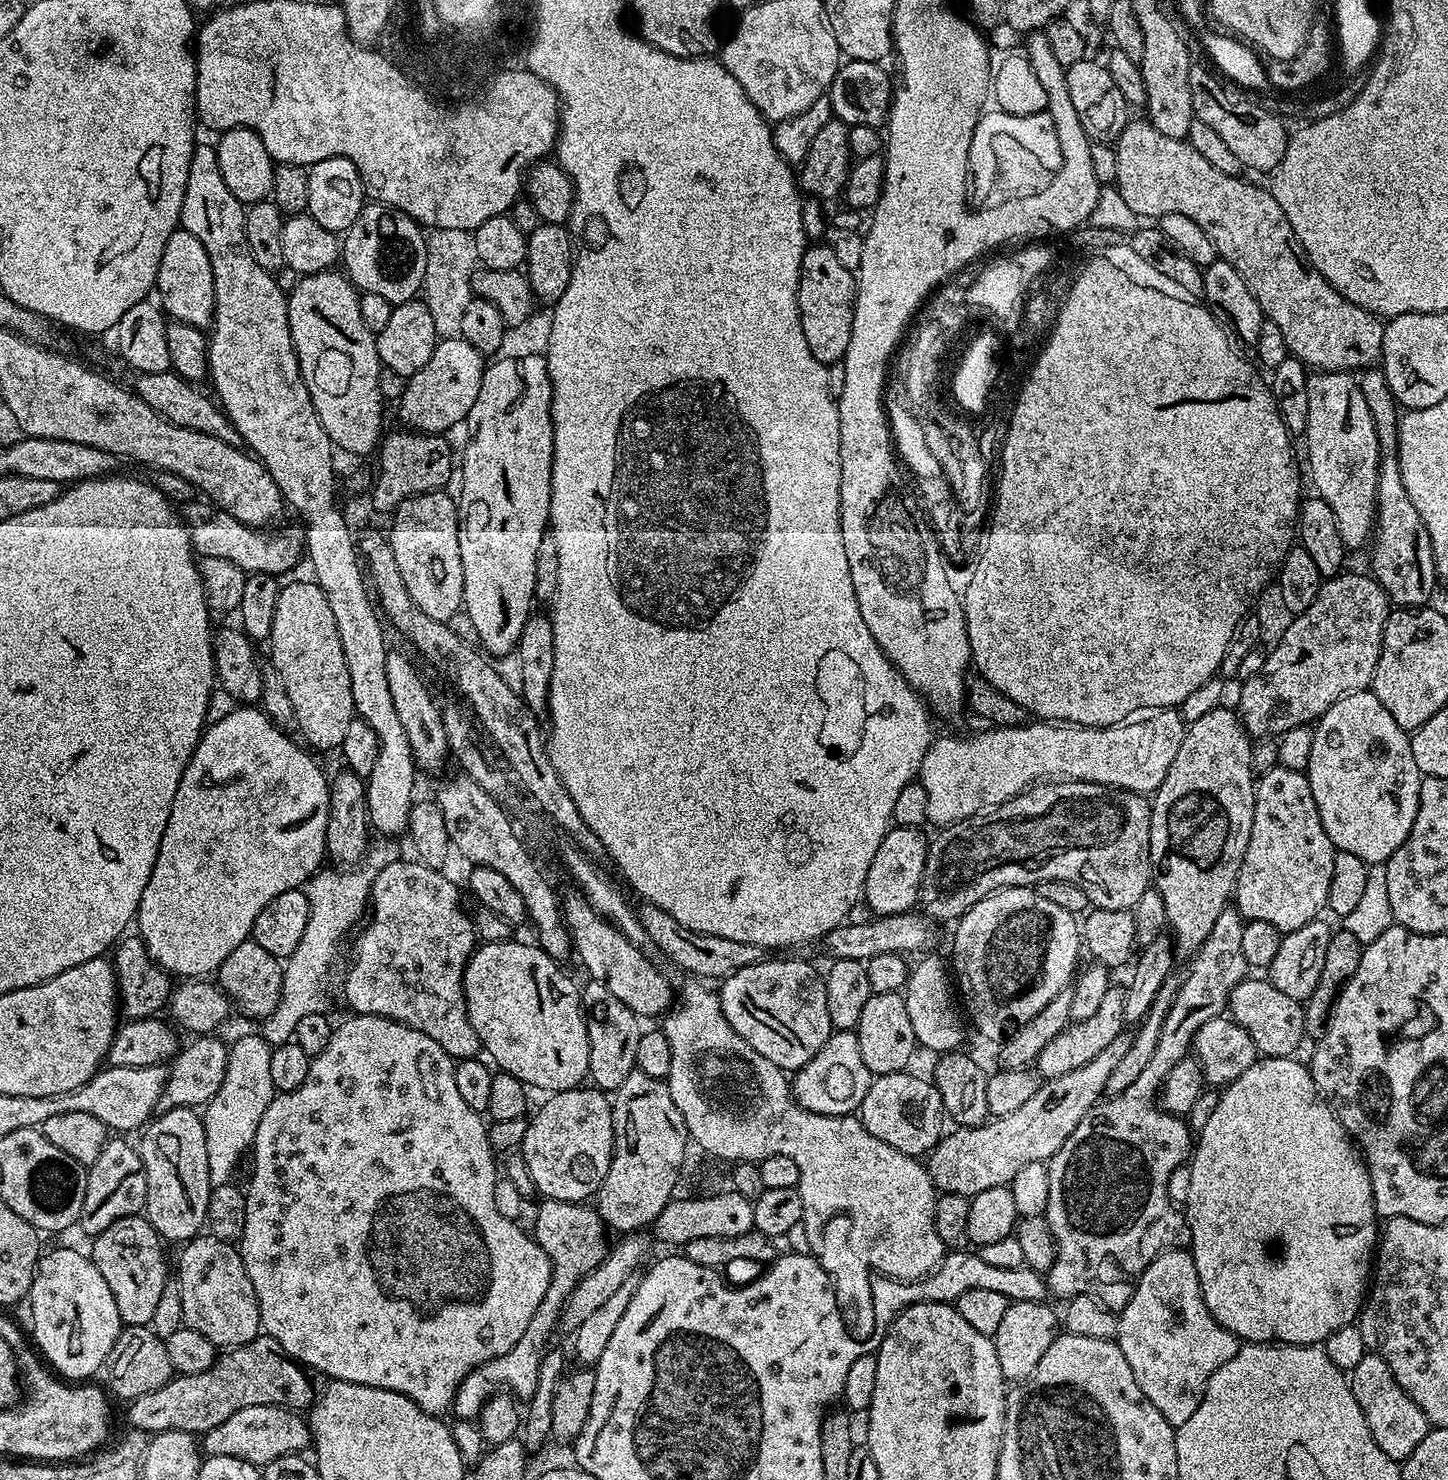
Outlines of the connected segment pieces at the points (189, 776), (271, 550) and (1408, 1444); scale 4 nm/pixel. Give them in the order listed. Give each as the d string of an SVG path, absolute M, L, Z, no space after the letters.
M238 706L233 712L226 714L222 722L214 722L205 727L198 746L178 782L178 794L174 794L174 806L170 806L170 822L166 822L162 842L158 846L158 858L154 862L150 882L146 882L146 890L142 890L142 902L135 919L135 923L140 924L138 935L144 939L144 945L148 947L157 964L173 977L204 978L209 975L207 972L215 973L222 966L222 962L230 958L230 950L234 950L234 946L251 937L258 914L266 910L269 902L286 890L307 884L310 877L321 871L325 863L324 821L328 815L330 780L327 775L324 777L324 772L316 765L315 758L307 752L309 749L299 748L286 733L288 732L283 727L273 723L267 713L259 707Z
M193 502L183 505L182 508L182 522L188 527L192 551L197 557L226 558L229 562L234 562L234 566L238 566L245 574L261 572L277 578L283 577L283 572L290 571L299 560L302 560L302 540L297 533L295 536L292 532L276 533L270 532L271 530L265 530L263 527L252 527L243 524L238 518L232 517L211 502L200 503Z
M1364 1356L1350 1373L1350 1383L1354 1398L1358 1398L1358 1406L1362 1406L1366 1426L1370 1426L1370 1434L1374 1434L1374 1442L1378 1442L1378 1447L1390 1454L1390 1458L1403 1462L1430 1430L1426 1414L1422 1414L1410 1394L1398 1386L1394 1374L1390 1374L1390 1366L1386 1366L1381 1356Z

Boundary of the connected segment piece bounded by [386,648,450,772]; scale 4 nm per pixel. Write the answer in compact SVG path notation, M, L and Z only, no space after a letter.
M396 648L389 649L387 654L386 682L389 683L394 710L406 728L417 769L422 772L424 770L434 772L440 769L450 756L445 724L441 720L441 707L432 700L432 694L415 664Z

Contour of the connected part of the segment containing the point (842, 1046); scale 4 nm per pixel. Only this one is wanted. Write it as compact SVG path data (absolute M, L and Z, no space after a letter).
M836 1030L824 1043L822 1050L818 1050L818 1054L814 1054L810 1062L806 1062L806 1066L795 1069L790 1087L798 1106L823 1116L846 1116L859 1109L862 1098L866 1098L866 1090L873 1079L872 1072L866 1070L866 1062L862 1062L855 1031Z

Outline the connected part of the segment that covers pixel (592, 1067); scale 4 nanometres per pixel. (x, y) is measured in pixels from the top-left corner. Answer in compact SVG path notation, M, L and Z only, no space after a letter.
M589 979L588 985L580 988L580 1009L584 1011L584 1021L586 1022L586 1034L590 1042L590 1062L588 1063L588 1076L591 1083L605 1094L614 1094L630 1078L632 1072L637 1071L636 1055L638 1054L638 1038L642 1031L642 1020L630 1010L630 1006L625 1006L607 986L602 986L602 982Z

